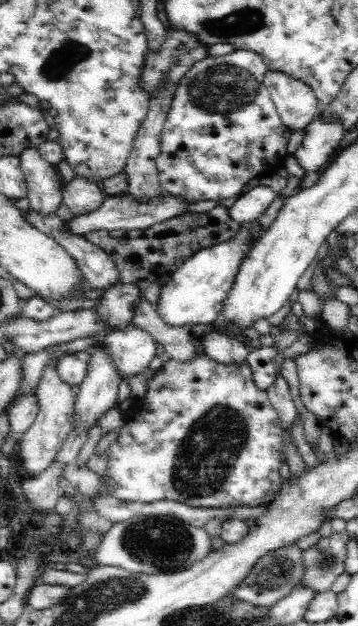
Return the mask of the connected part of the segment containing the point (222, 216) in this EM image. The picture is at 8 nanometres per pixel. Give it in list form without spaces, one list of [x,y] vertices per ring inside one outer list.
[[[220,204],[208,213],[188,213],[143,230],[94,231],[88,233],[85,239],[95,247],[100,247],[111,258],[119,283],[136,285],[143,293],[152,283],[164,289],[172,281],[172,275],[192,255],[213,244],[232,239],[241,227],[231,219],[227,204]]]

